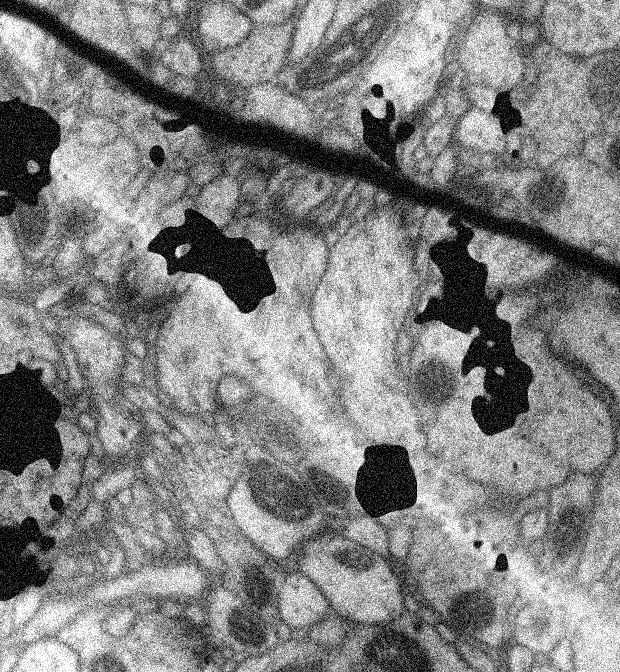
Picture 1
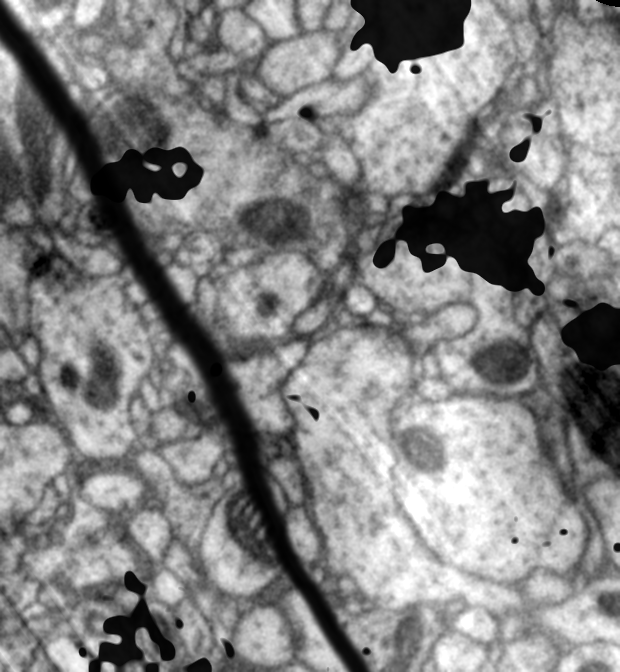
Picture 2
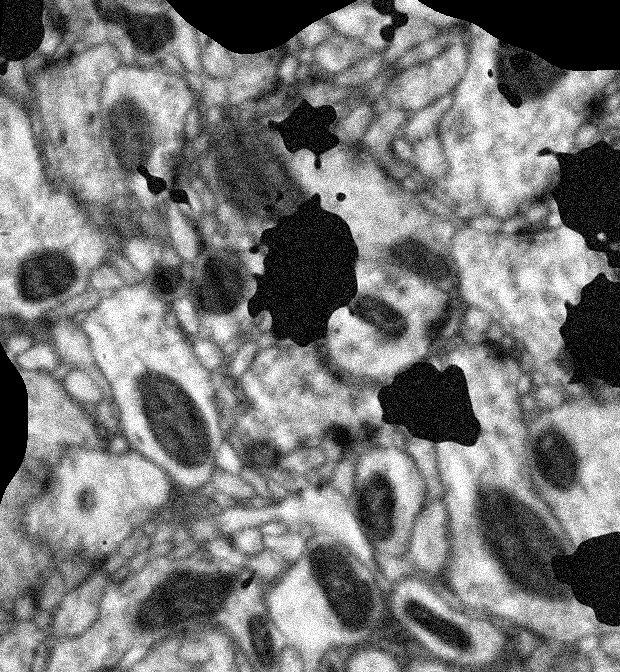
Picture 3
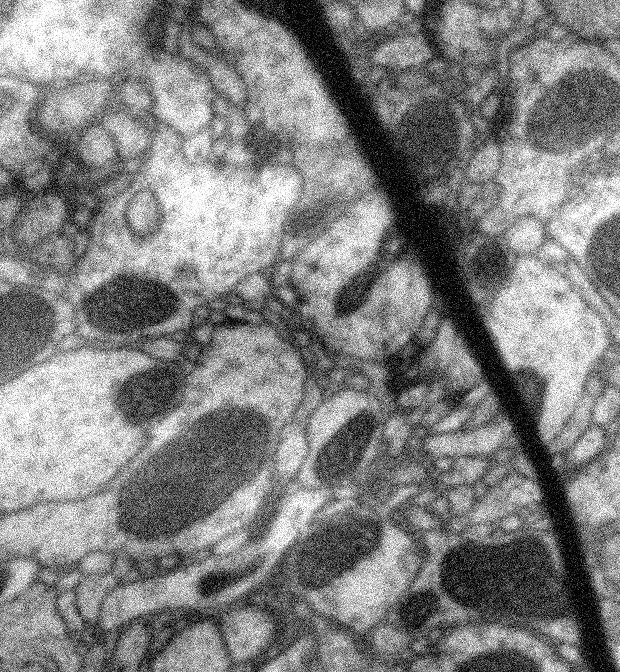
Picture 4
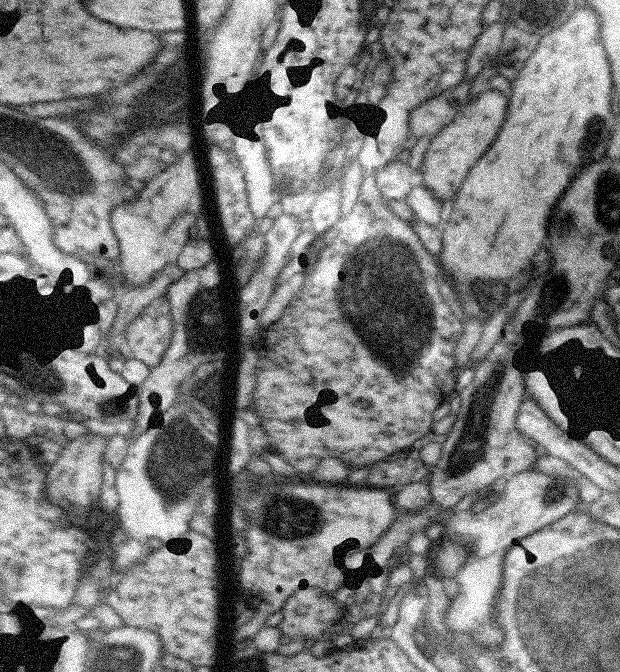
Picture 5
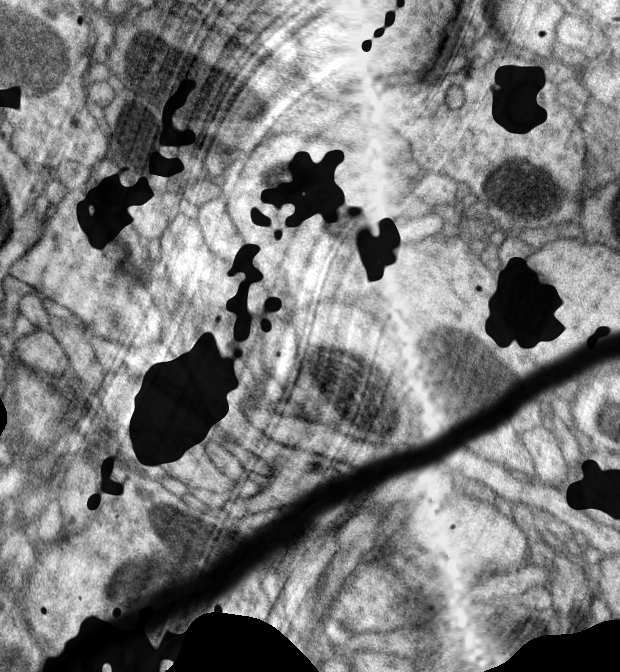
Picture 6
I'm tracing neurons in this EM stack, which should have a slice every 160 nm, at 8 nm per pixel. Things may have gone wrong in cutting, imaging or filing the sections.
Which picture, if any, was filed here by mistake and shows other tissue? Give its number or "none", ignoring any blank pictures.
5

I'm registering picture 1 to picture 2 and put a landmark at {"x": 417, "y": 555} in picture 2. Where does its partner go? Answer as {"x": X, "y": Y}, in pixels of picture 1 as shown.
{"x": 465, "y": 481}

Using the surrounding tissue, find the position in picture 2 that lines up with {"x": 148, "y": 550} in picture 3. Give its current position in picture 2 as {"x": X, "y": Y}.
{"x": 53, "y": 510}

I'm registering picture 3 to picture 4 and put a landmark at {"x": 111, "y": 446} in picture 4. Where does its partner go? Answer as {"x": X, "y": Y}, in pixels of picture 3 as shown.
{"x": 590, "y": 516}

